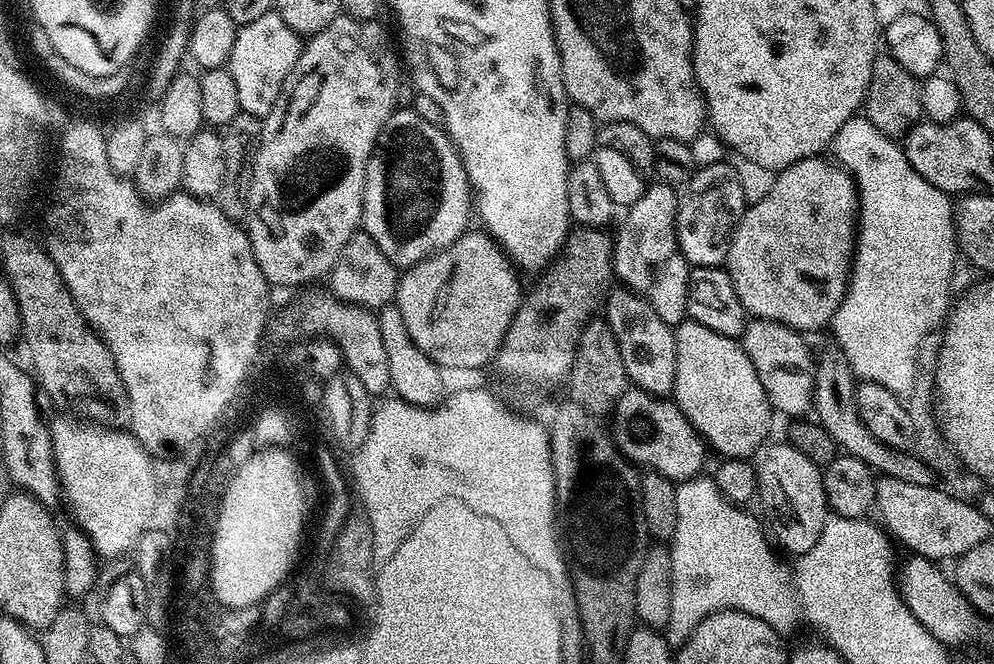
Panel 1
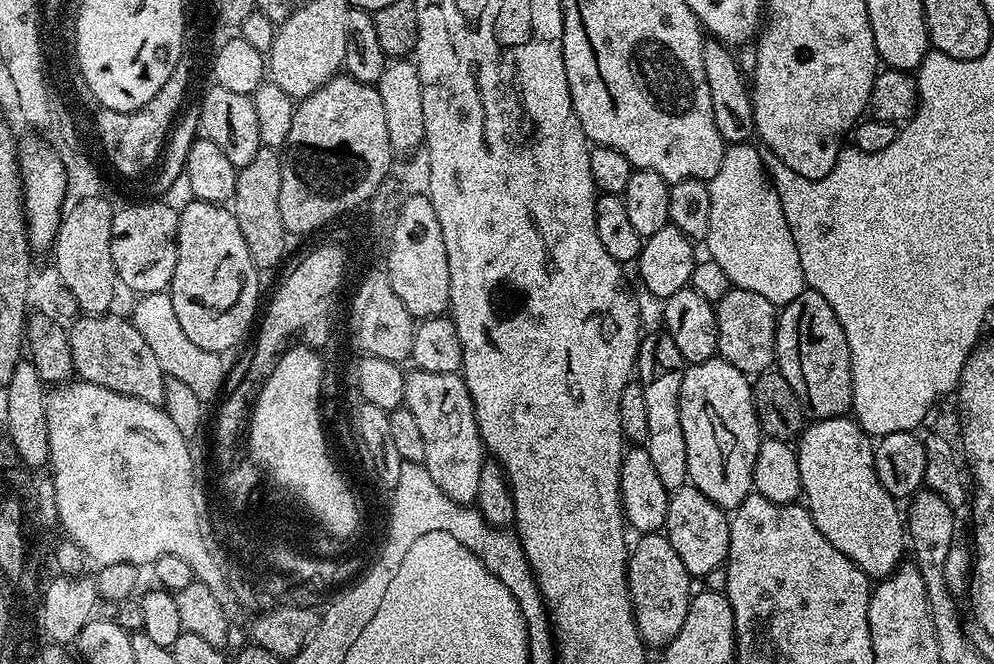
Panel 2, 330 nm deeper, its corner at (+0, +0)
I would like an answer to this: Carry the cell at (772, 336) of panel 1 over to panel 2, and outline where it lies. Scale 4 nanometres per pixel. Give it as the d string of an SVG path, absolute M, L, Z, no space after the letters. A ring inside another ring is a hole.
M729 287L726 295L714 305L718 322L719 359L730 362L730 366L738 366L744 375L755 378L762 372L769 371L776 362L776 317L778 308L754 294L751 290Z

